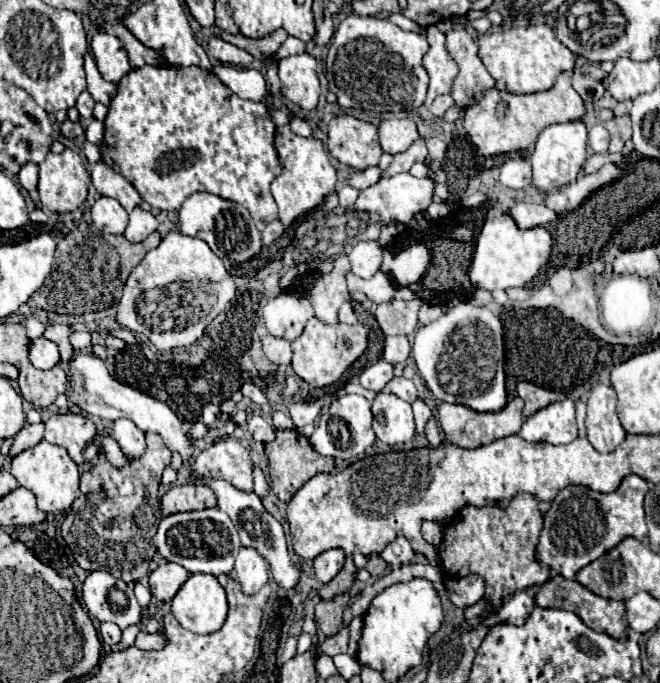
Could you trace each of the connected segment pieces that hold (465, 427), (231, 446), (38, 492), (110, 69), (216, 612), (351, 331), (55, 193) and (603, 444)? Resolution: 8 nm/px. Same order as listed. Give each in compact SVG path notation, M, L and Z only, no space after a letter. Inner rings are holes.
M520 397L510 399L506 403L506 407L496 413L476 413L464 405L442 403L438 409L438 423L446 433L446 441L450 441L458 447L464 447L464 449L474 449L474 447L488 445L488 443L502 439L502 437L508 437L508 435L516 435L520 431L522 421L524 421L522 407L524 407L524 401L520 401Z
M220 439L202 449L192 465L192 473L226 479L242 491L252 491L254 487L250 453L234 439Z
M40 441L32 449L26 449L24 453L12 457L10 473L18 479L18 483L22 487L30 489L36 495L38 509L44 513L64 513L72 507L74 499L80 495L78 465L70 459L70 455L64 447L52 445L48 441Z
M98 31L92 37L90 47L92 47L96 67L100 69L100 75L106 81L118 83L130 71L126 49L118 41L118 37L114 37L110 33L104 33L104 31Z
M190 573L172 599L172 613L192 633L214 633L224 625L228 613L224 587L214 575Z
M312 317L304 333L296 341L292 341L292 351L294 351L292 369L298 377L302 377L312 387L328 387L336 383L342 377L342 373L366 351L366 341L368 341L368 331L362 323L328 325Z
M76 151L48 153L40 163L38 193L46 209L54 213L72 213L84 201L91 177Z
M596 385L588 395L586 417L588 441L600 453L614 451L626 437L616 415L616 391L610 385Z

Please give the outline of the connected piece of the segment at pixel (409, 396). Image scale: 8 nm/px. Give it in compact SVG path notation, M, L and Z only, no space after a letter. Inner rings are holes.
M394 377L394 379L384 387L384 391L394 393L394 395L398 395L400 399L404 399L404 401L408 401L408 403L412 403L412 401L418 397L416 385L414 385L410 379L406 379L406 377Z

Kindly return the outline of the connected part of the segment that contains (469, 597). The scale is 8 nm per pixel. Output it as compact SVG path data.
M474 573L468 577L454 577L446 581L446 589L450 591L450 601L456 607L468 607L484 597L484 579Z

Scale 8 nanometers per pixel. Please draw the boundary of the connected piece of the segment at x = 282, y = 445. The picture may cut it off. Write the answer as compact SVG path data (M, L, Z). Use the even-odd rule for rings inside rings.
M284 429L276 431L276 441L264 445L266 457L268 457L268 481L270 489L276 493L276 497L284 503L288 503L294 493L314 475L318 473L330 473L334 469L334 459L318 455L306 437L296 433L296 429Z

